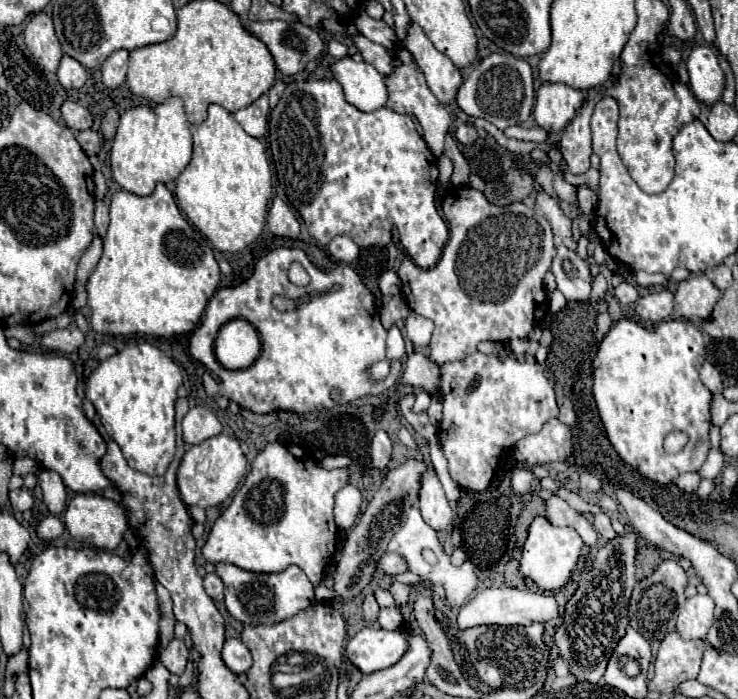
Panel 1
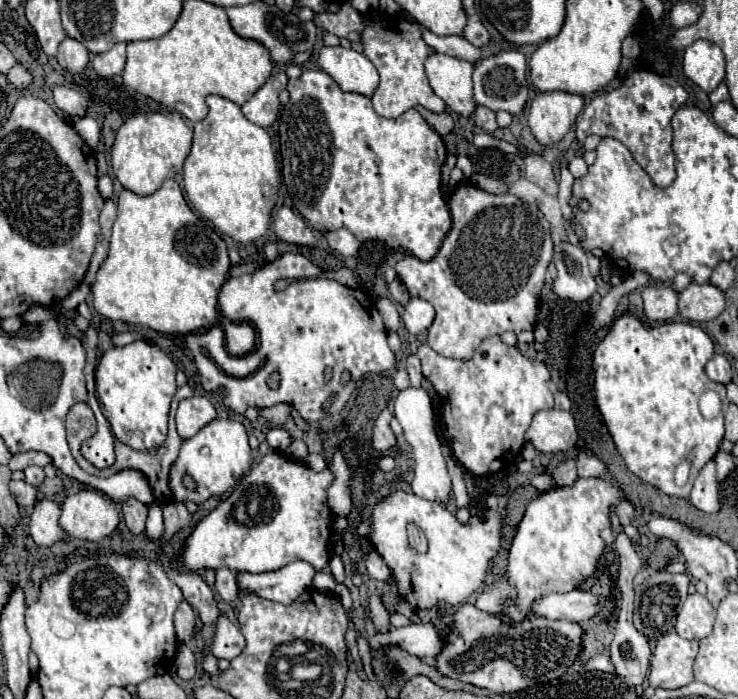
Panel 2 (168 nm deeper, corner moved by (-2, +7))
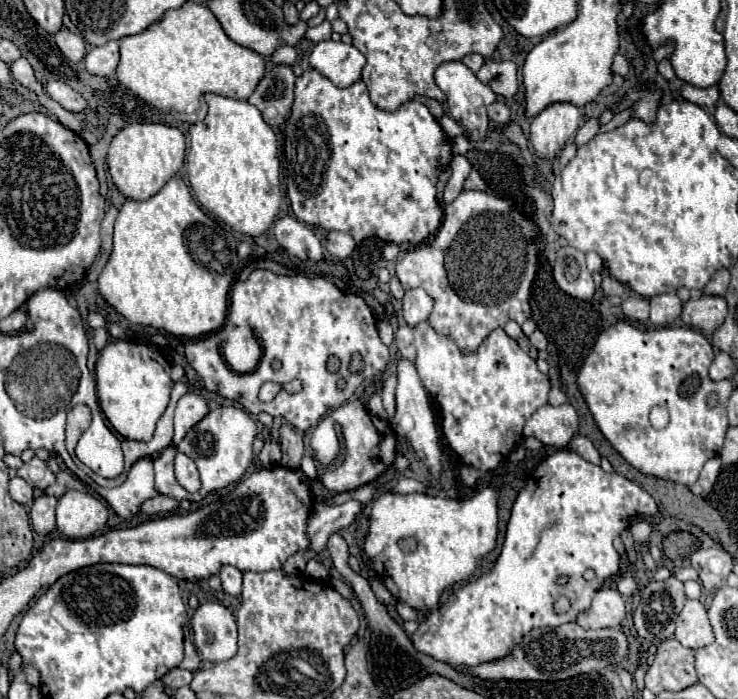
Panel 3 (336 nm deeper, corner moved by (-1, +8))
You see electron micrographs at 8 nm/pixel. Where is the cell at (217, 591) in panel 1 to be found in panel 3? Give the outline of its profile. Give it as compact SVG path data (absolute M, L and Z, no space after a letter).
M223 566L221 572L221 582L223 582L223 590L231 596L239 596L241 594L241 576L243 572L237 570L235 566Z

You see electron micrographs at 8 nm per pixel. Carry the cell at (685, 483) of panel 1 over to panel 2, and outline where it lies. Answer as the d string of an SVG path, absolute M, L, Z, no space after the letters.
M708 461L700 475L696 477L694 481L694 487L692 487L692 493L690 493L690 503L704 511L704 513L716 513L720 509L720 503L718 503L718 481L716 481L716 463L714 461Z

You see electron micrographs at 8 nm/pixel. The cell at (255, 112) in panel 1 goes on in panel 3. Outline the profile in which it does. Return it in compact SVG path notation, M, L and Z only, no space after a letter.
M273 66L249 96L249 102L257 106L269 126L285 122L293 104L293 84L295 74L291 66Z

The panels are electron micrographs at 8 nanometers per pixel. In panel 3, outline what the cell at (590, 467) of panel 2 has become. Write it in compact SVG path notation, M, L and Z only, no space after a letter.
M575 436L573 442L569 442L569 450L573 450L575 454L579 454L583 460L587 460L591 464L599 464L599 460L601 460L599 452L591 444L591 440L585 436Z

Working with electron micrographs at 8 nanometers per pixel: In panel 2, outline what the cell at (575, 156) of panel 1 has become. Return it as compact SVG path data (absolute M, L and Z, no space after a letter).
M634 71L626 81L604 95L596 95L582 111L582 119L576 121L576 137L580 143L592 133L616 137L622 141L640 167L660 187L668 187L674 177L674 153L672 153L672 127L670 119L678 107L688 99L688 93L674 77L664 77L654 71Z

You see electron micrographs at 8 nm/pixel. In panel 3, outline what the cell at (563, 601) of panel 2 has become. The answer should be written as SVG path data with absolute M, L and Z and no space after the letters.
M599 588L591 606L577 614L581 628L617 628L625 618L623 596L613 588Z

